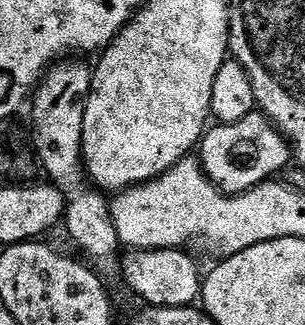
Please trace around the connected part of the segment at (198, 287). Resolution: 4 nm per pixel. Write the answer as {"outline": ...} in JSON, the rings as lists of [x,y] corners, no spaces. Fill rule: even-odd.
{"outline":[[[178,248],[125,251],[122,256],[122,272],[124,268],[124,280],[129,290],[141,296],[145,305],[154,308],[187,308],[195,305],[202,296],[202,271],[186,253]]]}

